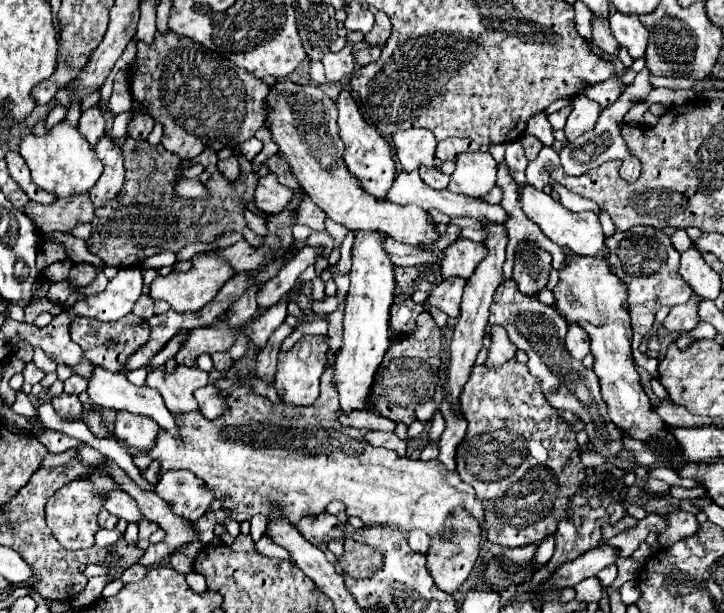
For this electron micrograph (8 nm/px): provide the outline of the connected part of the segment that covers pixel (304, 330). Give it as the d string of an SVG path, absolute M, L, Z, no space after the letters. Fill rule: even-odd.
M315 319L313 322L302 323L283 341L281 351L288 351L306 335L326 335L327 331L328 323L325 319Z

